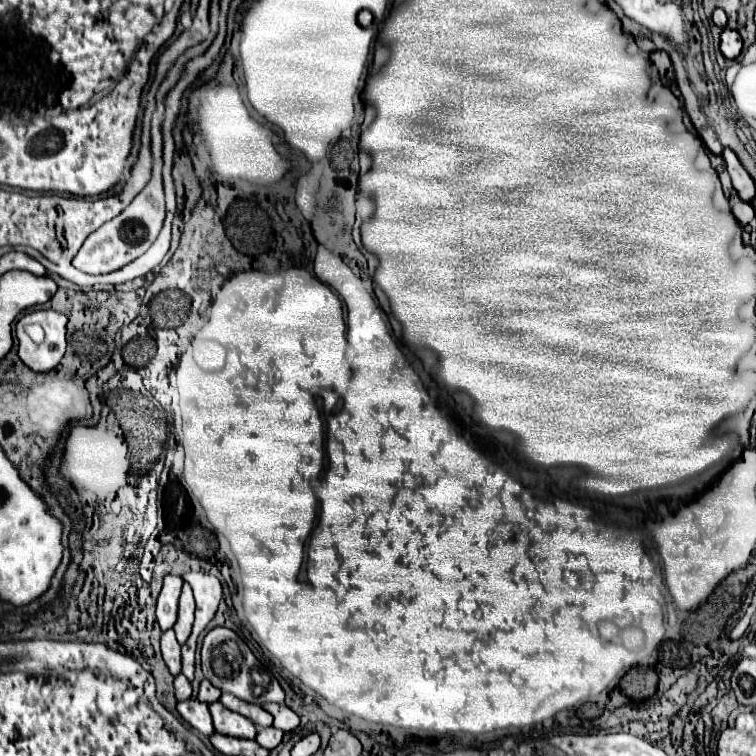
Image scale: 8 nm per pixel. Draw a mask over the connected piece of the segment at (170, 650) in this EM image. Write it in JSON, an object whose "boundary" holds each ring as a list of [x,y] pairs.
{"boundary":[[[168,629],[162,633],[160,645],[162,645],[162,657],[164,657],[170,673],[178,675],[182,669],[182,657],[180,657],[180,643],[176,641],[174,629]]]}

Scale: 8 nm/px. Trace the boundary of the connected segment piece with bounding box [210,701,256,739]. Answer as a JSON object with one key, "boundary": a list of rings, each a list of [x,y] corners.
{"boundary":[[[210,703],[210,713],[214,719],[214,729],[224,735],[236,735],[244,739],[256,737],[256,725],[248,721],[248,717],[242,717],[240,713],[234,713],[230,709],[224,709],[222,703]]]}

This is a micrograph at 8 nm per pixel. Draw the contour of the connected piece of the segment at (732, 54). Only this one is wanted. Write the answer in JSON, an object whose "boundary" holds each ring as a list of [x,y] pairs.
{"boundary":[[[724,29],[720,35],[720,51],[726,59],[736,59],[742,53],[742,37],[734,29]]]}

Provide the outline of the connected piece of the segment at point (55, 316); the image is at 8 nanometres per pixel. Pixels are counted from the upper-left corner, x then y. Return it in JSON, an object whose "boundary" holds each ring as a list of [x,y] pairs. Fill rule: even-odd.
{"boundary":[[[42,309],[24,315],[16,323],[16,335],[20,341],[18,355],[26,367],[46,373],[60,363],[66,351],[66,321],[66,315]]]}

